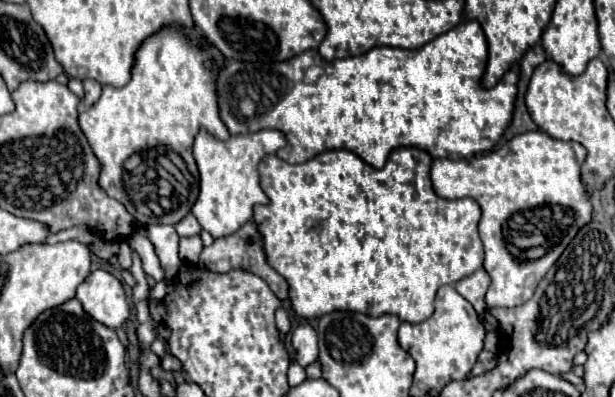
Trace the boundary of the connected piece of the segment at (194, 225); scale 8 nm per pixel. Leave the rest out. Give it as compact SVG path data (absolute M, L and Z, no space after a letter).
M188 213L188 217L184 217L184 221L180 221L178 225L176 225L176 233L180 235L180 237L194 237L194 235L198 235L202 231L202 227L198 225L198 221L196 221L196 217L192 215L192 213Z

